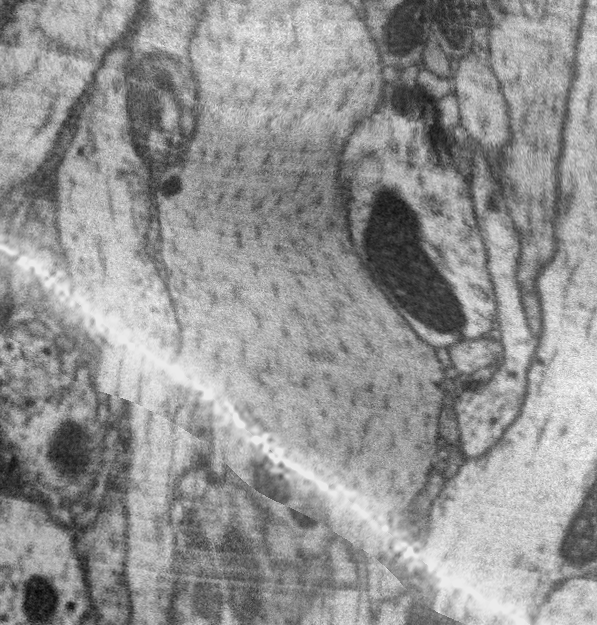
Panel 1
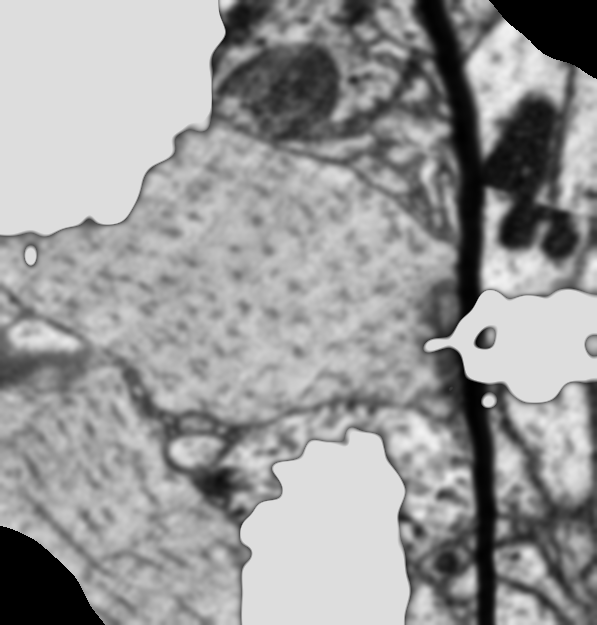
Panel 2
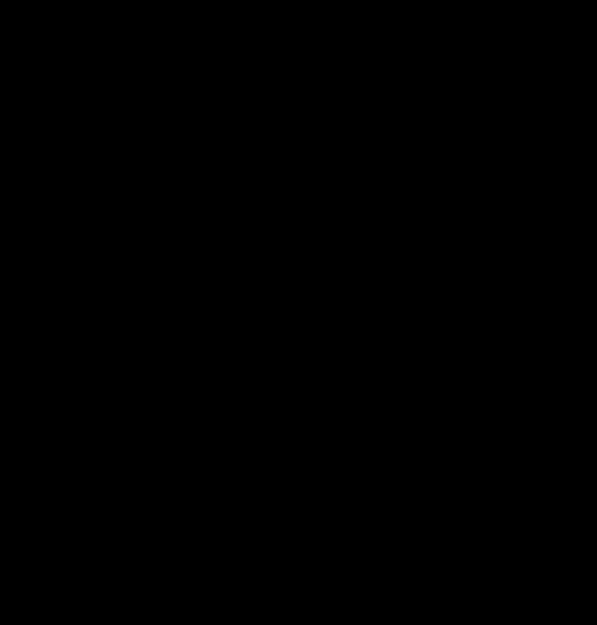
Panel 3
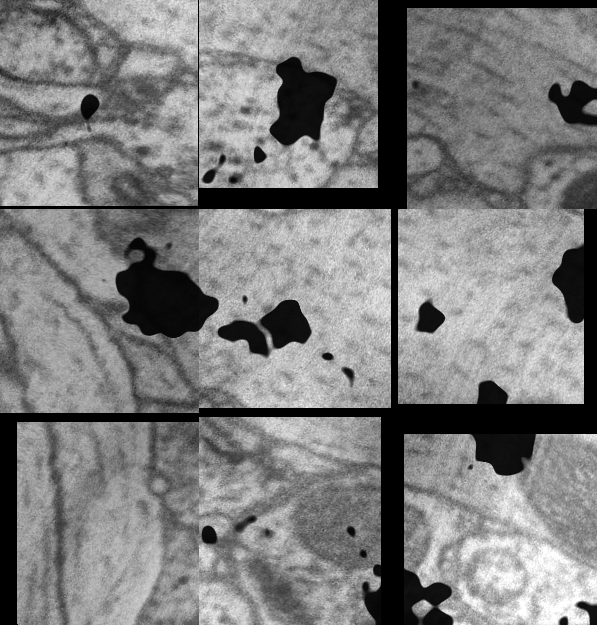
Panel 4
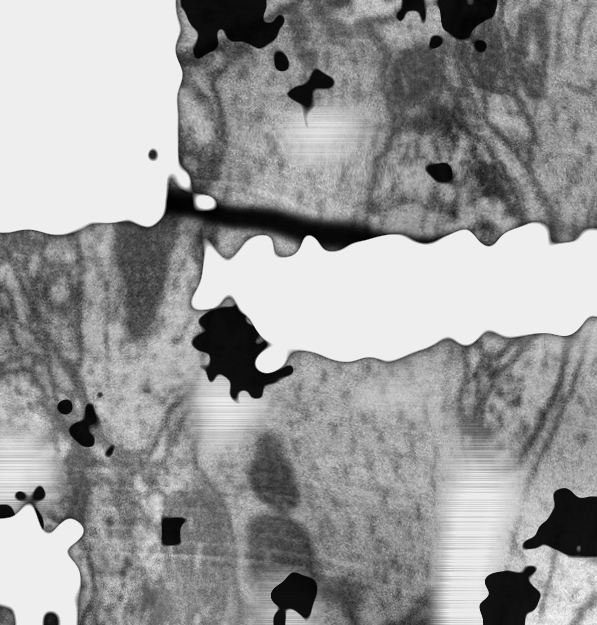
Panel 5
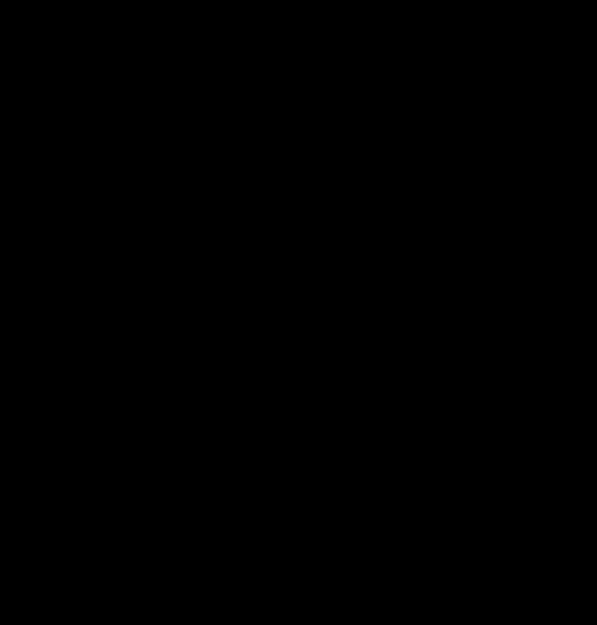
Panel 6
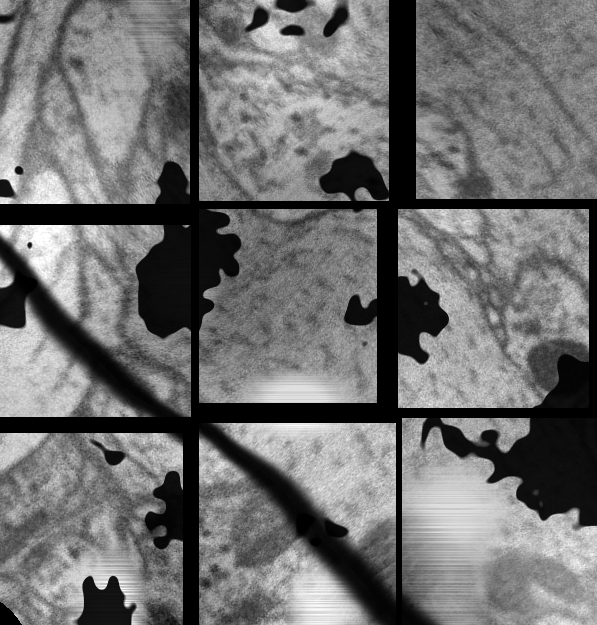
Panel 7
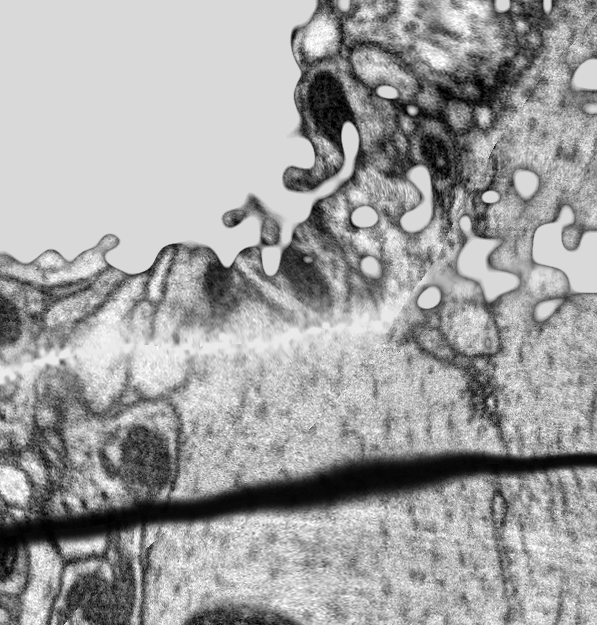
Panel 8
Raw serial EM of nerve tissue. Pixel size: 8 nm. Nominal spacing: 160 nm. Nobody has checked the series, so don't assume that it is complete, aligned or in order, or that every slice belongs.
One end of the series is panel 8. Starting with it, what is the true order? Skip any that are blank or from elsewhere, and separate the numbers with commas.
8, 2, 4, 7, 5, 1

